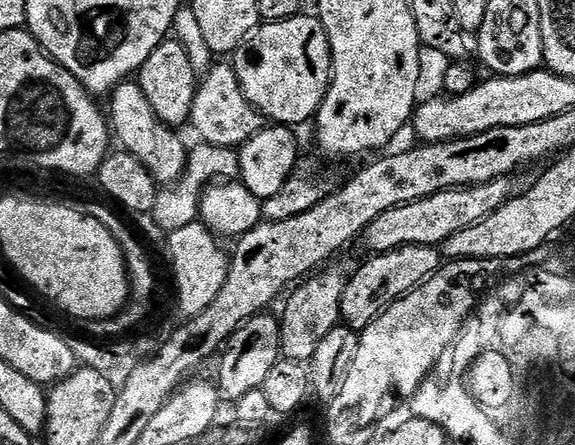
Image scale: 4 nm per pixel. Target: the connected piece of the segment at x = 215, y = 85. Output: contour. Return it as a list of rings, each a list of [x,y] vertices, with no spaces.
[[[213,63],[196,86],[196,97],[192,103],[190,128],[200,135],[199,139],[214,147],[239,149],[240,145],[266,126],[265,117],[242,94],[242,86],[231,63]]]

